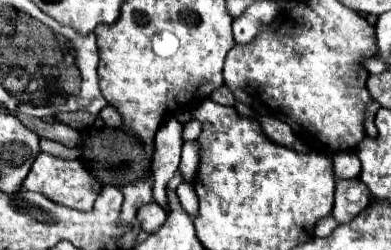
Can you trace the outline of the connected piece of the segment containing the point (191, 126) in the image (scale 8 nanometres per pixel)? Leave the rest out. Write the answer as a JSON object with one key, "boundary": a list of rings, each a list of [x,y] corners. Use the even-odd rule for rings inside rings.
{"boundary":[[[190,120],[184,124],[184,140],[196,140],[202,132],[202,124],[198,120]]]}

